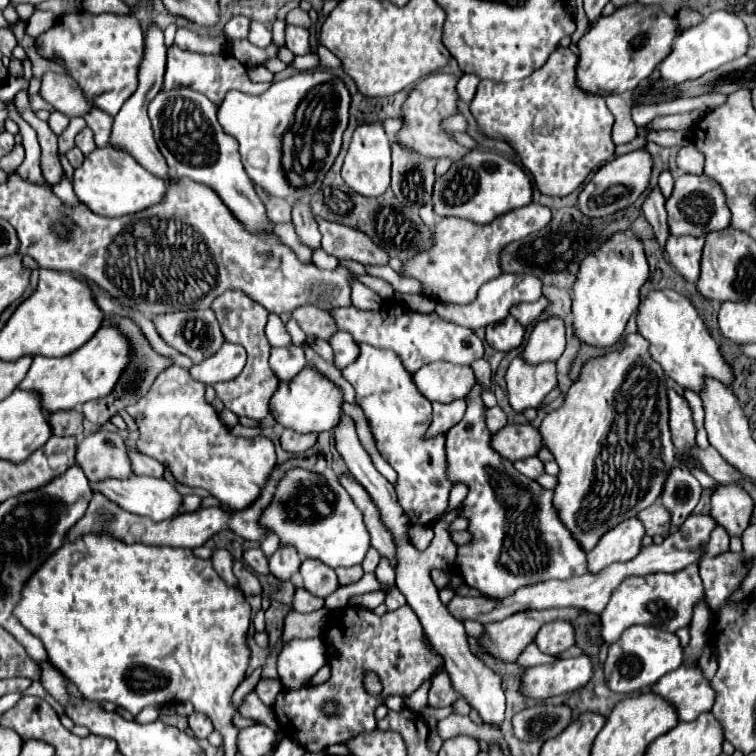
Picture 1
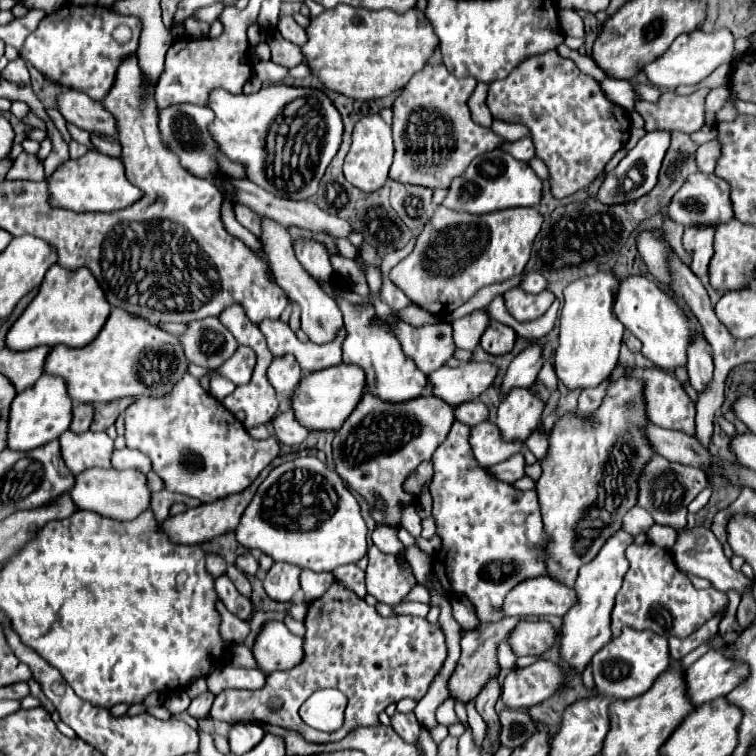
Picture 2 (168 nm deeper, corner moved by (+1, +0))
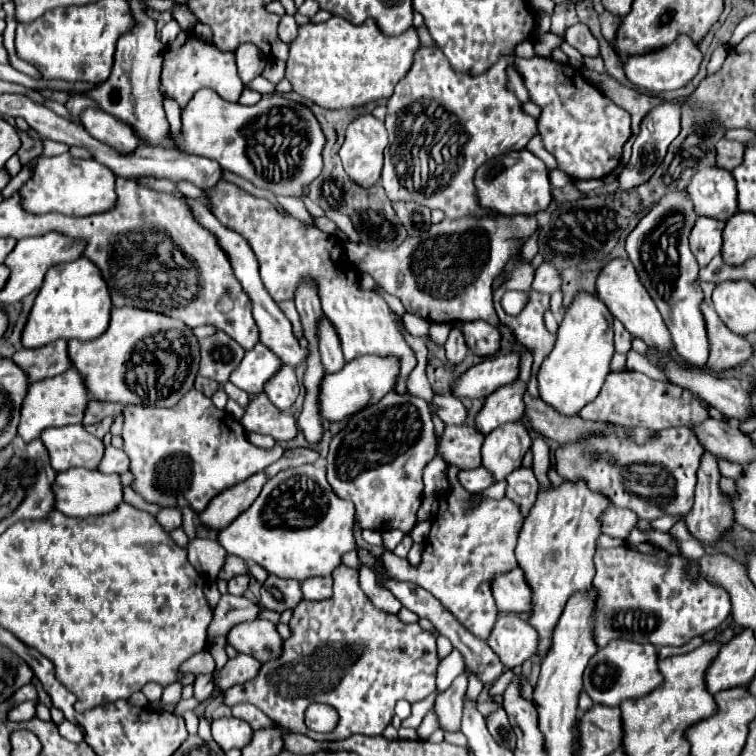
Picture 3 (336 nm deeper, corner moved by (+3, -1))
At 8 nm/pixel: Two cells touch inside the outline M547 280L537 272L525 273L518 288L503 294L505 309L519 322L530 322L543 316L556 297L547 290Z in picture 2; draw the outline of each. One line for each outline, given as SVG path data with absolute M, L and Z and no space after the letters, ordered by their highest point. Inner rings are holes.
M537 272L525 273L522 282L519 284L519 288L523 292L528 292L529 294L538 294L547 288L547 280L541 274Z
M518 287L506 291L503 294L503 299L509 315L523 323L543 316L556 297L547 289L538 292L538 294L529 294Z

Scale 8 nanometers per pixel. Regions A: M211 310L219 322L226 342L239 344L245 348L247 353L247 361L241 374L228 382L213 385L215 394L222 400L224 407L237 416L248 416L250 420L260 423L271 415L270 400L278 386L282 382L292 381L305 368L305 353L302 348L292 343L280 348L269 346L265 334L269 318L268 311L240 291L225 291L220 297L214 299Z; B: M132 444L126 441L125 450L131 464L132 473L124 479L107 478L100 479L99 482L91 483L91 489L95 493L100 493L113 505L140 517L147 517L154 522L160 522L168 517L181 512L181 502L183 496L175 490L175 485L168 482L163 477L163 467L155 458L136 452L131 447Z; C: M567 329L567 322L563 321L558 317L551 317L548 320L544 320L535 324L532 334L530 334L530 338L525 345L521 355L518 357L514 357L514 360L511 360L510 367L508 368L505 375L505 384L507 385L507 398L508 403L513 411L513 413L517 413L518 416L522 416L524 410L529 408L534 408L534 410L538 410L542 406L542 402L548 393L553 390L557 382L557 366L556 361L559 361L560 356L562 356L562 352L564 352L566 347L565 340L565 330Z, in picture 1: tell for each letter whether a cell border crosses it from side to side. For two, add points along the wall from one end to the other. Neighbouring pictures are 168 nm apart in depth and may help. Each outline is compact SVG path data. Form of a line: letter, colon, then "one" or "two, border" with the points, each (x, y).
A: two, border (271, 347), (268, 365), (281, 382)
B: two, border (132, 473), (158, 478), (162, 477)
C: two, border (521, 355), (520, 357), (531, 365), (544, 361), (555, 362)

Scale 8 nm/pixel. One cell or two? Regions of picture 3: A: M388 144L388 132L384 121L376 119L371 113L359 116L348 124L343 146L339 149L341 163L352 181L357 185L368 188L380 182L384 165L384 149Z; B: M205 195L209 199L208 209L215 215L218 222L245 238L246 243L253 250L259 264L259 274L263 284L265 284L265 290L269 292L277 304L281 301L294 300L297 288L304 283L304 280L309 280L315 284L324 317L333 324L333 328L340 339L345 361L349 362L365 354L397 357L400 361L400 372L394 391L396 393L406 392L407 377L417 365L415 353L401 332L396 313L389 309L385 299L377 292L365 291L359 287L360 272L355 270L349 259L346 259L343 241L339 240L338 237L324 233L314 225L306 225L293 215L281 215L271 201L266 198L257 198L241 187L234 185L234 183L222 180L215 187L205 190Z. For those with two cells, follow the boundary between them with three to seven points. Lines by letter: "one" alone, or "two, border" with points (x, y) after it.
A: one
B: one

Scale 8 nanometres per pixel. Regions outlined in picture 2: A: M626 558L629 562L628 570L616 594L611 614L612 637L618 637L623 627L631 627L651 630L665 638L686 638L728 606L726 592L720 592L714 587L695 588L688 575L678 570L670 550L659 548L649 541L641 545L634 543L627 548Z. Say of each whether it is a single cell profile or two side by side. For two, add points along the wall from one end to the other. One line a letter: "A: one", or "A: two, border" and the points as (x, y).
A: one

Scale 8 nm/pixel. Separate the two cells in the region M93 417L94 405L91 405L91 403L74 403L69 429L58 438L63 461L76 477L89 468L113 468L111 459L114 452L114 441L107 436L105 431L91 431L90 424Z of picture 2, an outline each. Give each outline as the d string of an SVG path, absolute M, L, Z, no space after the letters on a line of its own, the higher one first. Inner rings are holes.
M74 403L72 409L72 420L68 430L75 432L75 434L90 430L90 424L93 417L94 405L91 405L91 403Z
M66 430L58 438L63 461L76 477L89 468L113 468L114 441L105 431L86 430L79 434Z

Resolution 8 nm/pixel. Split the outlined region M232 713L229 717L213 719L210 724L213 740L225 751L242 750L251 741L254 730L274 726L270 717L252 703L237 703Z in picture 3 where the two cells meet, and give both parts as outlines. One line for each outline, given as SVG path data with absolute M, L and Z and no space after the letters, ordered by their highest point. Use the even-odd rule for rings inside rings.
M237 703L232 707L232 713L235 717L246 721L254 730L263 730L266 727L274 726L270 717L252 703Z
M234 715L213 719L210 726L213 740L225 751L233 748L242 750L251 741L254 731L246 721Z

